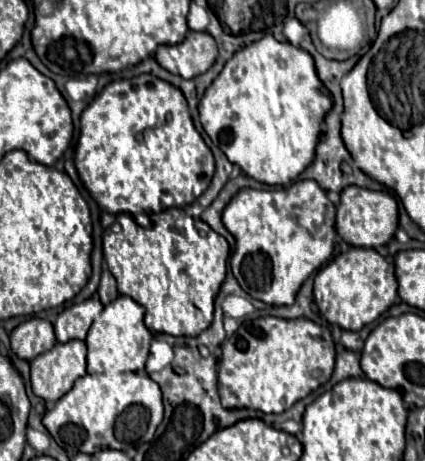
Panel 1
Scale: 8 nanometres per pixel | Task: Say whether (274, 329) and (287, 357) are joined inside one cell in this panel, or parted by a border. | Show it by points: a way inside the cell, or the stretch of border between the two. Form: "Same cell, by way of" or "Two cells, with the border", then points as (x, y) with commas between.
Same cell, by way of (284, 342)

